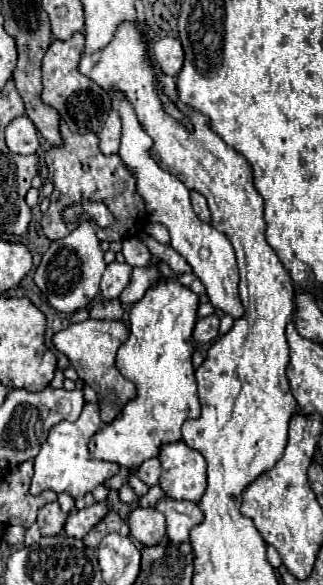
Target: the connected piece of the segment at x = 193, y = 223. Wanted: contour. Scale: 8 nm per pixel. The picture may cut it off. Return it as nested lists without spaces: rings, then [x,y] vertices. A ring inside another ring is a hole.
[[[121,94],[113,96],[113,108],[119,112],[121,122],[123,122],[123,136],[121,136],[121,148],[119,156],[121,160],[133,170],[137,178],[137,192],[145,198],[147,204],[147,214],[151,222],[161,222],[167,226],[171,234],[171,246],[187,260],[187,264],[193,268],[193,274],[201,280],[201,284],[207,290],[209,302],[217,308],[221,308],[225,314],[231,314],[235,320],[245,316],[245,308],[239,298],[239,270],[237,270],[237,260],[235,260],[235,250],[229,242],[229,238],[215,230],[211,224],[201,222],[189,202],[189,190],[181,184],[177,176],[171,172],[165,172],[159,168],[159,164],[149,156],[151,148],[151,138],[141,130],[137,116],[133,114],[133,106],[125,102]]]

